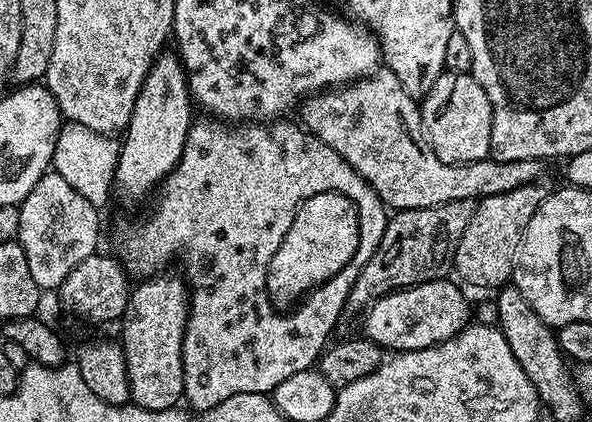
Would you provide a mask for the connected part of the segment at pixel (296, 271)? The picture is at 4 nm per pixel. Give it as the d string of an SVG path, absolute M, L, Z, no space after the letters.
M328 191L307 198L300 204L291 229L268 263L265 289L274 306L290 306L314 287L325 283L353 259L359 243L357 207L343 194Z

